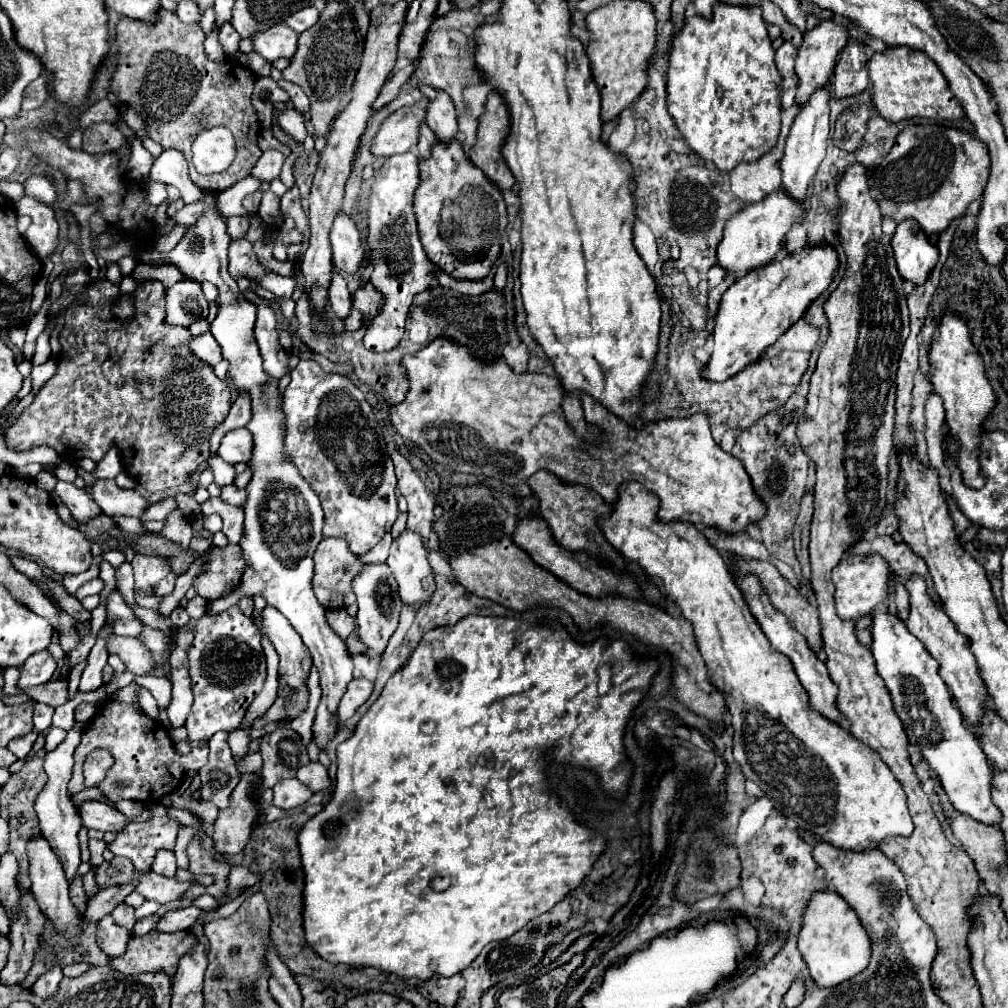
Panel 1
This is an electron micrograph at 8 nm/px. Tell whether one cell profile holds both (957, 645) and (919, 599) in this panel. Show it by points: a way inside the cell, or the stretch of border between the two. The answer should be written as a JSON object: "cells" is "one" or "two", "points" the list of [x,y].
{"cells":"one","points":[[958,643],[931,618]]}

